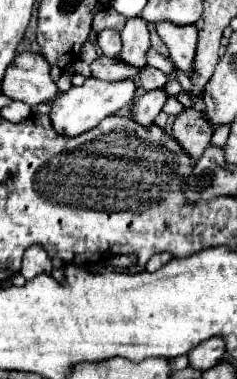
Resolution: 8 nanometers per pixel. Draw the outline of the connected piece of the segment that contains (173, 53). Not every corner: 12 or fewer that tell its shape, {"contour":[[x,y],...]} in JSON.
{"contour":[[156,26],[170,60],[188,78],[194,74],[196,26]]}

